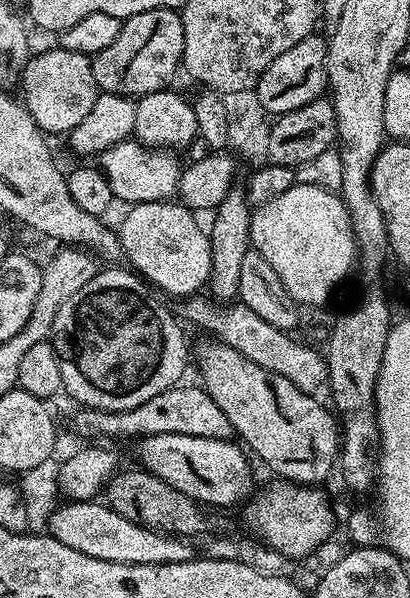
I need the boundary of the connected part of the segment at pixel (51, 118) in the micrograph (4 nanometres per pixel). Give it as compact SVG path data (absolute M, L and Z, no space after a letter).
M60 46L49 48L46 52L30 55L25 69L21 72L19 92L26 110L35 118L38 128L46 134L73 131L95 106L99 89L93 73L93 61L83 54L75 54Z

